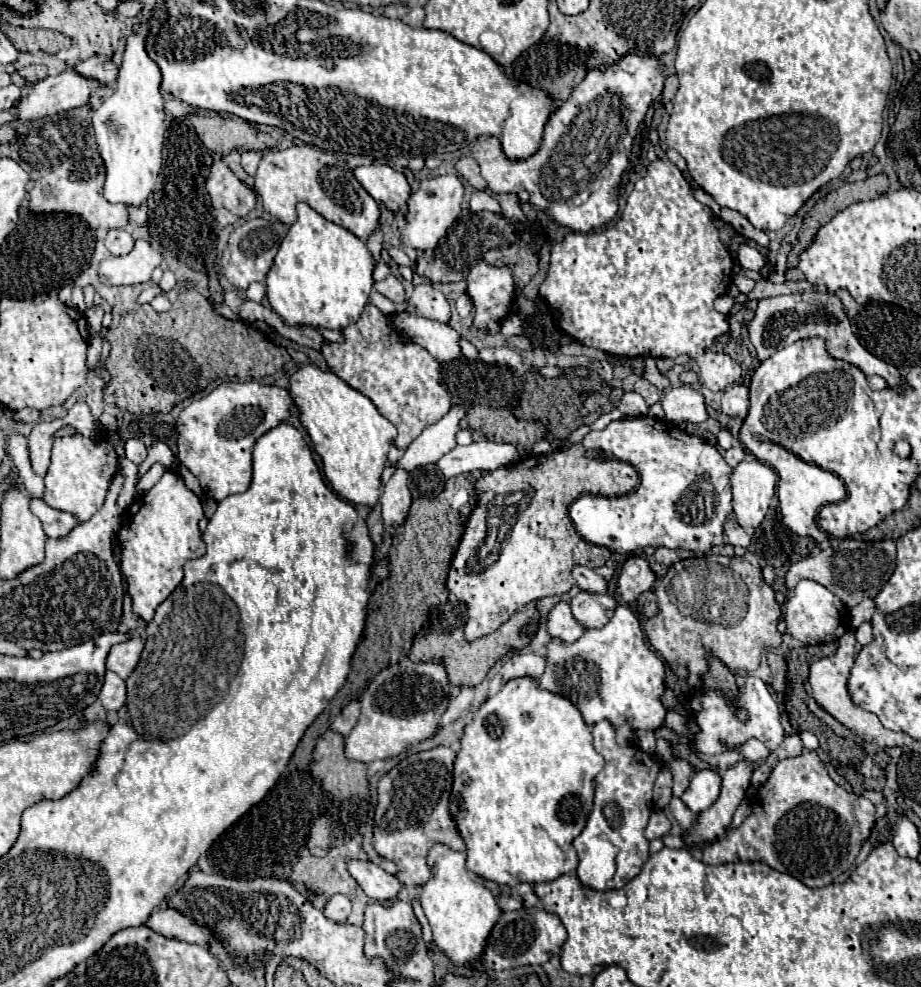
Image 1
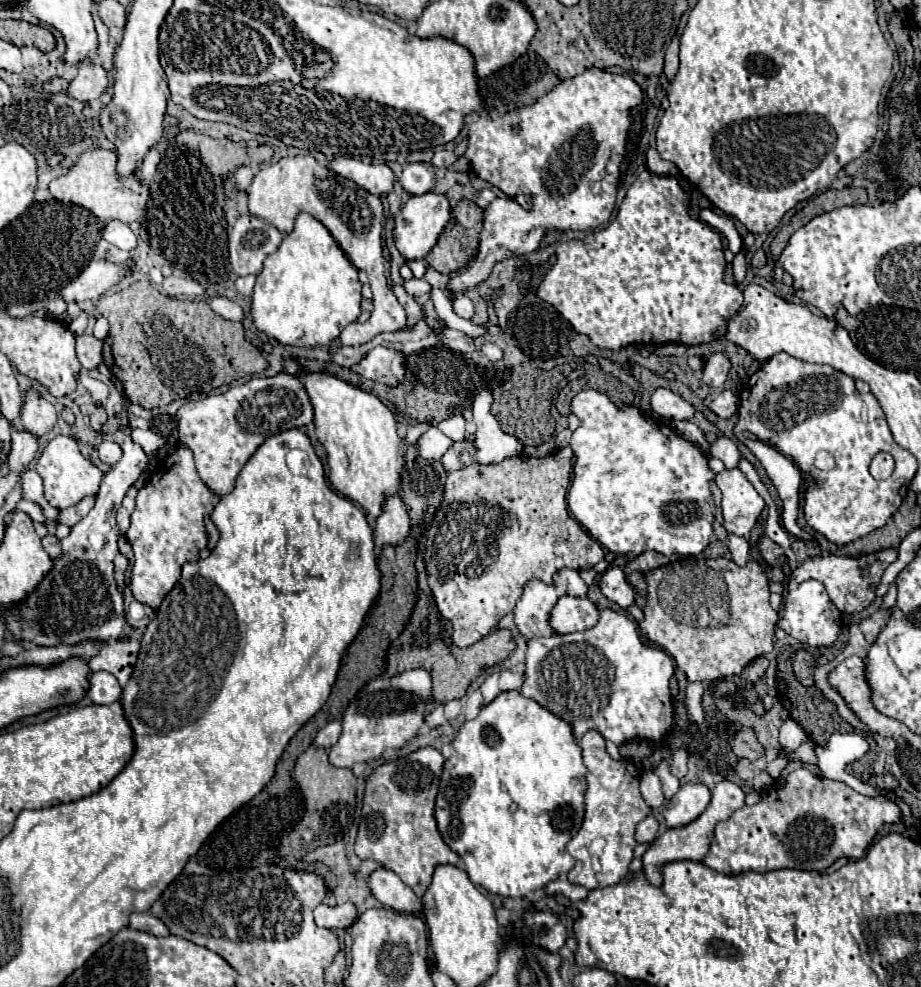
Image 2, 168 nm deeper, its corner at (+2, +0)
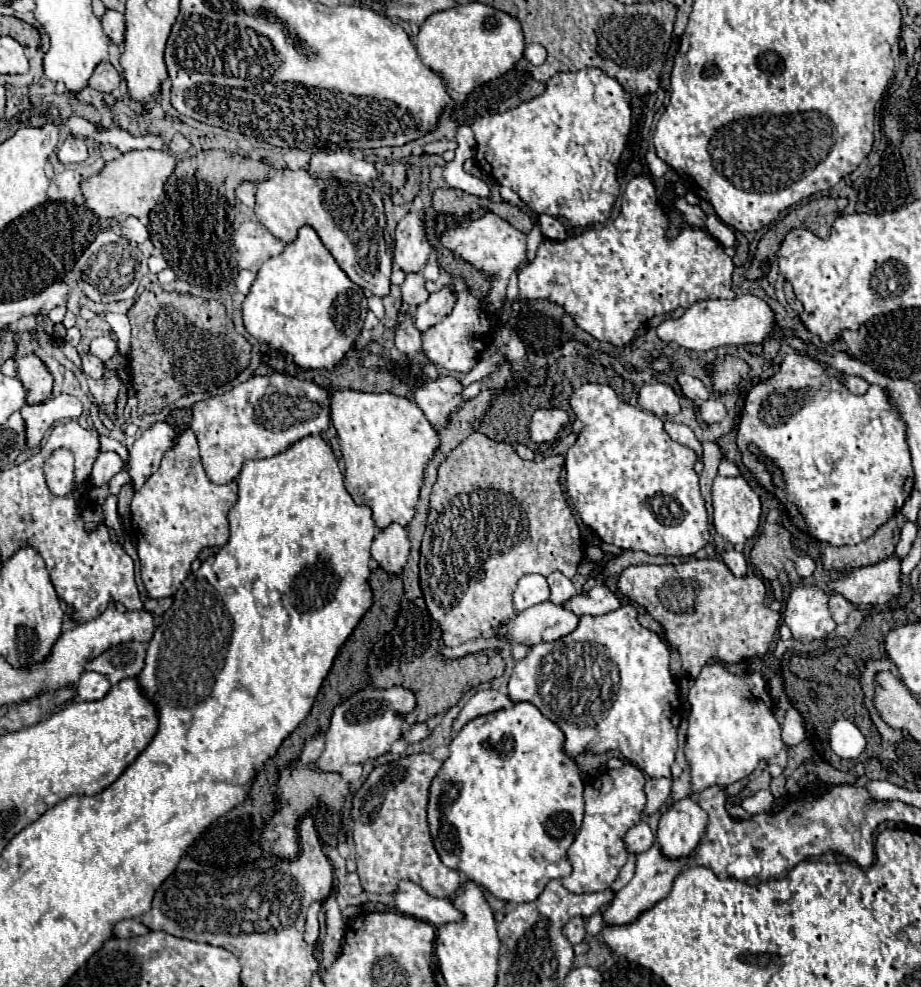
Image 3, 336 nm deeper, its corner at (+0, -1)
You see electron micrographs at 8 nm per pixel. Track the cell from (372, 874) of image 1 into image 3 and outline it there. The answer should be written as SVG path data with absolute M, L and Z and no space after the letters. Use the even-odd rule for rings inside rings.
M399 881L397 891L393 893L395 907L409 917L427 921L431 925L443 925L447 921L459 921L461 913L451 905L449 899L437 899L425 893L413 881Z

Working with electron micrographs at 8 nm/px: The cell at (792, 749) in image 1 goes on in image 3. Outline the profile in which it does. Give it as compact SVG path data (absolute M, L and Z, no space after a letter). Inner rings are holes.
M789 709L785 715L785 723L783 723L783 743L799 745L801 741L805 741L803 719L797 709Z

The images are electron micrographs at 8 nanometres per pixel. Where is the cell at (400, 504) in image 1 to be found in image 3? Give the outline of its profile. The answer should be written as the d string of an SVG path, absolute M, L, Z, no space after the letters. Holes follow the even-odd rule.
M391 523L383 531L379 531L379 535L373 541L371 555L385 571L399 573L407 563L407 555L409 555L407 529L403 525Z

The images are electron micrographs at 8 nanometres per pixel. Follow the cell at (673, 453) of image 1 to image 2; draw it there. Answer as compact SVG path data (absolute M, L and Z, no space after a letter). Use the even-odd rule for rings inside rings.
M581 390L573 396L569 410L579 418L579 428L573 432L571 436L571 450L575 456L575 466L573 466L573 476L571 476L571 486L567 492L567 504L569 504L569 512L573 512L573 518L607 550L615 552L615 554L641 554L647 550L655 550L661 552L665 556L671 554L681 554L681 556L697 556L703 552L703 548L711 542L713 536L713 520L715 520L715 504L713 504L713 496L709 490L709 480L715 478L715 474L707 468L707 456L697 450L691 442L683 440L673 428L657 424L653 420L647 420L635 406L627 406L627 408L619 408L615 406L607 394L599 392L599 390Z

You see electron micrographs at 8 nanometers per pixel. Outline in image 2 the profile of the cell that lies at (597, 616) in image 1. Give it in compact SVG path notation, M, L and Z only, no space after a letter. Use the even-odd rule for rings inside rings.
M561 596L553 606L549 624L555 634L569 634L593 628L599 620L597 606L587 598Z

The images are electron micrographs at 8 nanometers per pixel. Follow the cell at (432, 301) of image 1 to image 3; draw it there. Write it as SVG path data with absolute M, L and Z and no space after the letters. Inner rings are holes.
M409 273L401 285L401 293L403 303L407 303L411 309L429 299L429 291L425 289L425 279L421 273Z

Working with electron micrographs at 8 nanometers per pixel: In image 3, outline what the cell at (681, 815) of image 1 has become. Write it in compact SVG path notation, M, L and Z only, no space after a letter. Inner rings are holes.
M625 603L605 615L583 615L579 627L567 637L533 645L513 669L509 697L515 703L533 703L557 723L565 733L569 755L617 749L649 777L671 779L682 705L669 673L667 645L657 633L641 627L635 617L635 607Z

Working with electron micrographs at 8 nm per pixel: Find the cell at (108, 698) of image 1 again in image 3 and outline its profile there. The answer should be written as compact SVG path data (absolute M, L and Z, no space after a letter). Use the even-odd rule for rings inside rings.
M83 673L77 683L77 695L81 701L99 701L111 689L111 683L101 673Z

